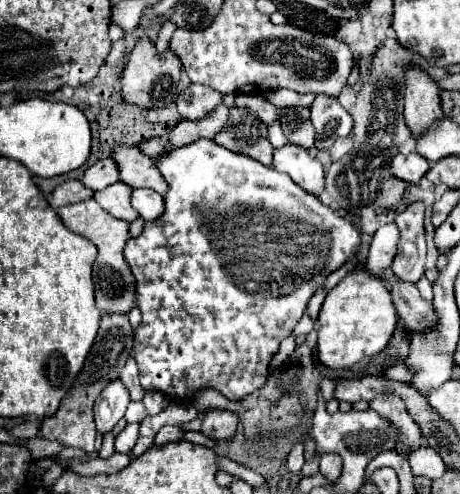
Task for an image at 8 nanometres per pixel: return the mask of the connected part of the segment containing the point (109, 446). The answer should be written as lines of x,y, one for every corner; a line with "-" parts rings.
112,432
103,435
103,442
100,451
98,452
99,457
106,459
110,457
114,452
115,436

